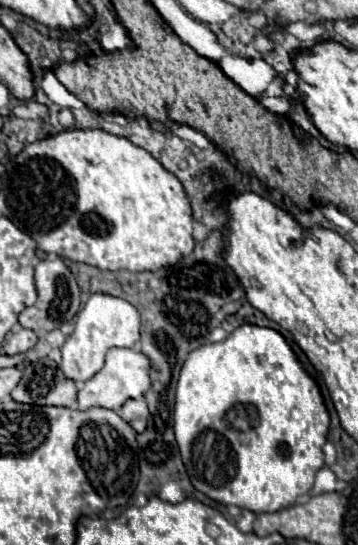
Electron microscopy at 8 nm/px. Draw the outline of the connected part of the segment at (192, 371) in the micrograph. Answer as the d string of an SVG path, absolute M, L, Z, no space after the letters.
M242 324L242 326L234 328L234 332L230 332L224 342L204 344L200 348L192 350L188 354L186 362L182 364L178 386L176 386L176 404L174 404L174 434L176 434L176 442L178 442L180 456L182 456L182 462L186 466L186 472L190 476L192 486L196 490L200 490L202 494L206 494L208 498L212 498L214 502L222 504L222 506L238 506L238 508L252 510L256 514L278 512L278 510L294 504L296 496L308 494L312 490L316 472L324 466L322 446L326 442L328 426L330 426L330 416L328 416L328 410L326 410L326 404L324 404L324 398L322 398L322 392L320 392L316 380L304 370L302 362L298 360L298 356L294 354L294 350L286 342L286 338L280 332L272 330L272 328L260 328L260 326L254 326L254 324Z

